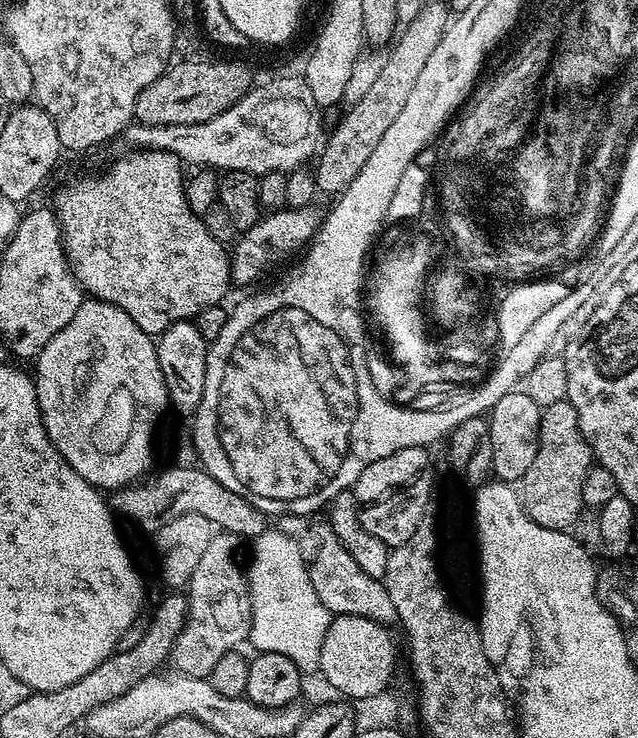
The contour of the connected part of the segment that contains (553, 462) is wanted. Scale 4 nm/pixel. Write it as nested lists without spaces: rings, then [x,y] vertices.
[[[565,398],[562,402],[554,402],[554,406],[546,406],[540,413],[540,433],[536,443],[536,453],[534,462],[530,462],[530,470],[520,477],[518,481],[518,495],[520,507],[525,514],[538,526],[547,528],[567,529],[568,524],[576,520],[576,515],[582,512],[584,503],[582,502],[582,481],[586,479],[589,468],[592,467],[592,451],[588,443],[582,438],[582,430],[578,426],[578,416],[574,414],[574,406]]]

